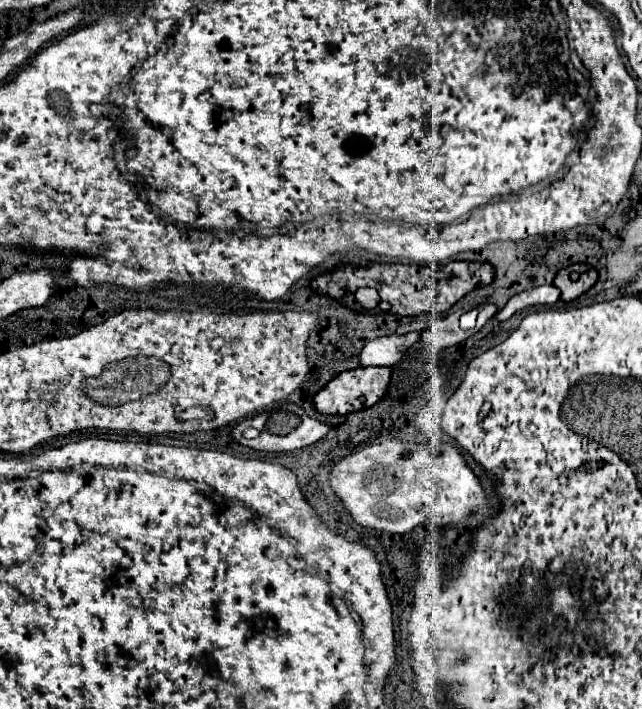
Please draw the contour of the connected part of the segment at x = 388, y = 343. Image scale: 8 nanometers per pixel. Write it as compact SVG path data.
M420 333L386 335L364 345L360 353L360 367L392 367L400 357L400 347L412 347L420 339Z

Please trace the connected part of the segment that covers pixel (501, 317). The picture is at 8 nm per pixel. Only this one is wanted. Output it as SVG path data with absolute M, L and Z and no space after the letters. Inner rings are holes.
M542 285L542 287L534 287L534 289L528 289L524 293L518 293L514 295L506 307L502 311L496 313L496 319L498 321L506 321L510 319L514 313L526 309L526 307L534 307L534 305L554 305L556 301L560 299L560 291L558 287L554 285Z

